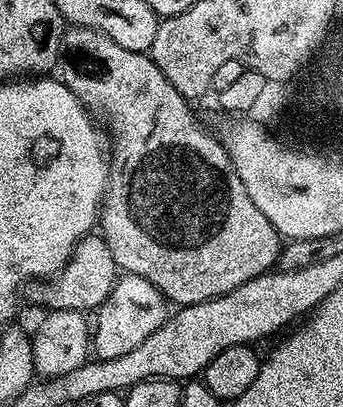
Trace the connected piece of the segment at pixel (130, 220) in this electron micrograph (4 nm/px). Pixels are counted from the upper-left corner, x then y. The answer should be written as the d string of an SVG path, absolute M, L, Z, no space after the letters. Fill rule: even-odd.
M69 25L66 26L61 38L55 71L61 82L65 83L67 89L71 89L73 96L85 106L86 111L97 117L109 115L110 132L108 131L108 134L111 136L109 180L105 186L105 195L101 199L99 234L104 239L107 249L111 249L111 257L115 257L117 266L122 272L142 275L147 281L151 281L151 285L155 285L155 289L161 291L170 304L177 303L173 305L186 307L192 303L202 303L208 299L226 295L228 291L251 281L256 275L264 275L276 264L283 246L282 236L277 234L271 221L267 221L267 217L263 217L263 213L259 213L259 209L255 209L255 201L251 201L251 197L247 197L247 189L235 173L224 142L217 140L216 143L197 124L197 119L193 116L192 109L189 108L192 107L190 100L177 92L175 85L171 85L171 81L167 81L167 77L163 77L159 65L155 65L155 61L146 52L123 49L123 45L115 45L115 41L111 41L111 37L107 37L103 33L92 31L86 27Z

